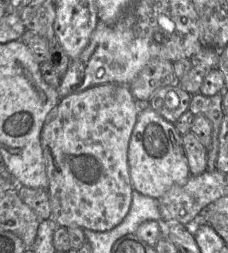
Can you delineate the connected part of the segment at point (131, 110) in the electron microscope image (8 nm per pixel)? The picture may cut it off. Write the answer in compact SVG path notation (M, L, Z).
M104 83L89 87L82 92L72 93L61 98L57 106L48 114L48 121L41 130L41 147L46 165L46 173L49 181L48 195L51 206L51 218L64 227L80 227L82 229L90 229L93 231L109 231L120 224L129 211L133 186L129 173L128 164L128 148L132 131L137 120L137 104L129 90L129 85L117 83Z

